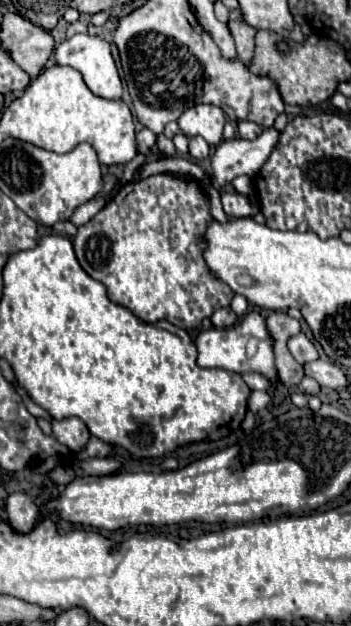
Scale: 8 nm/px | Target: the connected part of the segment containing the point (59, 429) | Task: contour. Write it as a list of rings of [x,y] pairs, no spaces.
[[[69,418],[69,420],[53,420],[53,436],[63,444],[67,446],[71,452],[81,452],[91,434],[87,430],[87,426],[79,420],[79,418]]]

